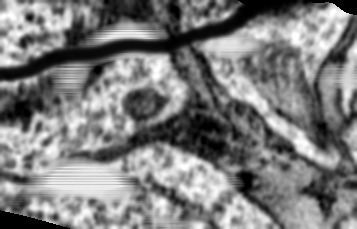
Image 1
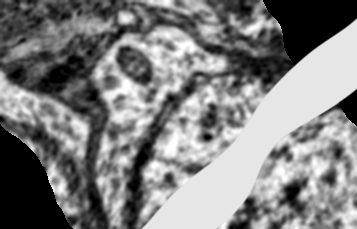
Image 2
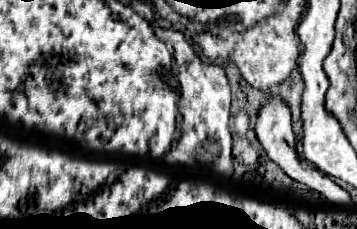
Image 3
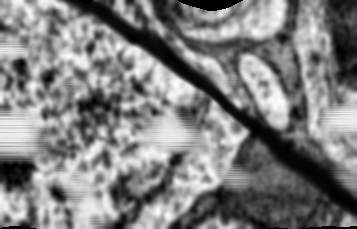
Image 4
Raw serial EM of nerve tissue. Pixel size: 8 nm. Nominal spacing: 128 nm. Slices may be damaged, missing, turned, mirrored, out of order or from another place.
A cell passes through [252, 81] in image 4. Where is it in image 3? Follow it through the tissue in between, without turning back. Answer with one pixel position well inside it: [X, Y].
[274, 127]

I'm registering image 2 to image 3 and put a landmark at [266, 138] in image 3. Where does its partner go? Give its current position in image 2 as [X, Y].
[102, 4]

